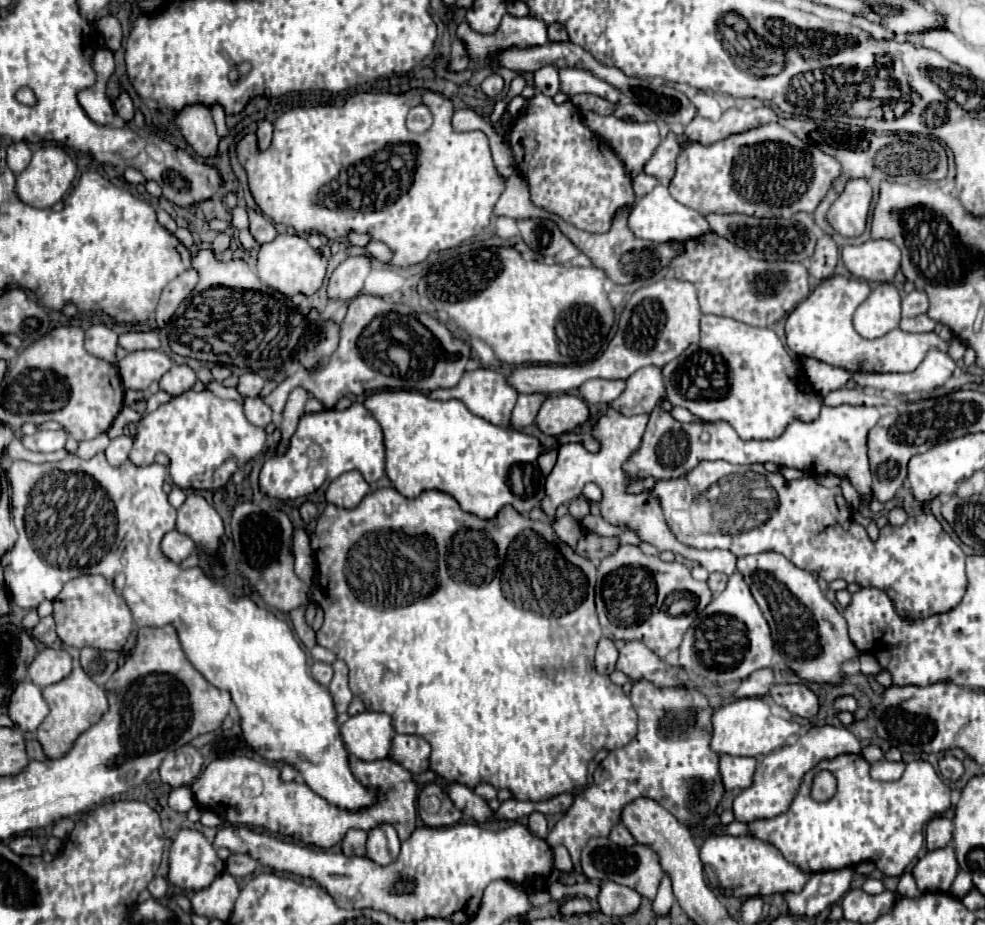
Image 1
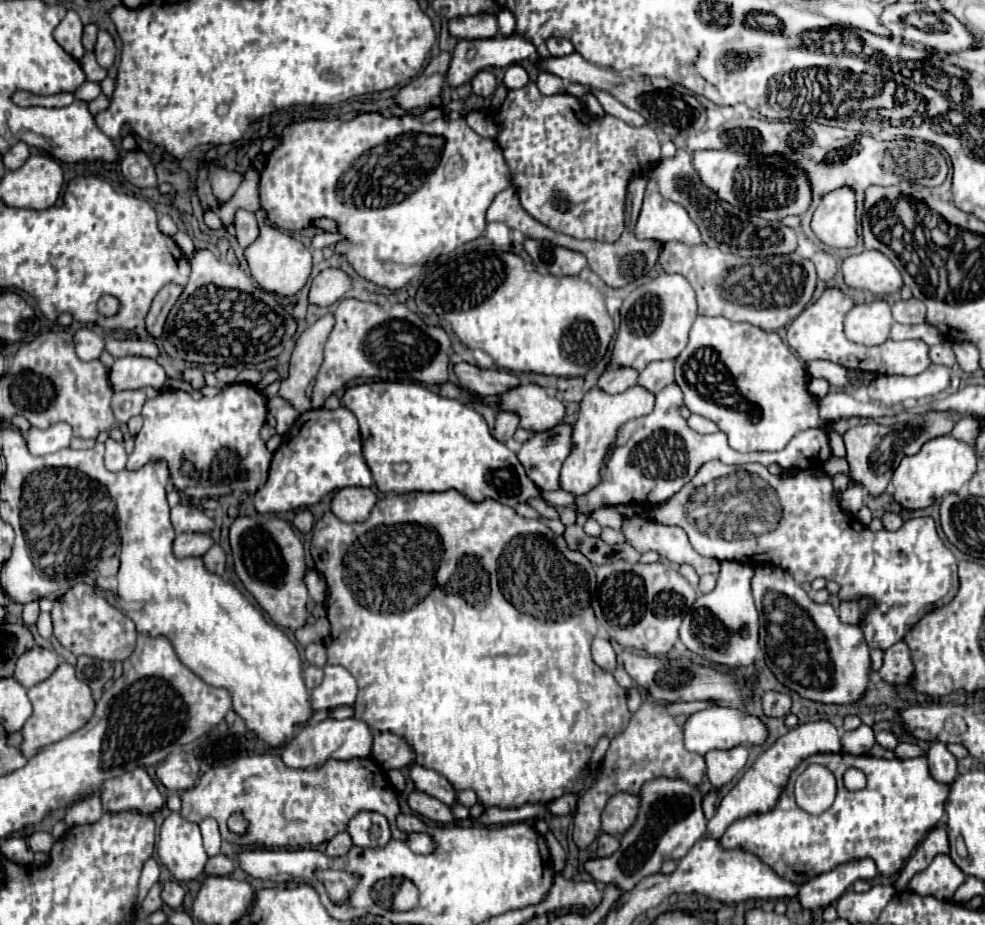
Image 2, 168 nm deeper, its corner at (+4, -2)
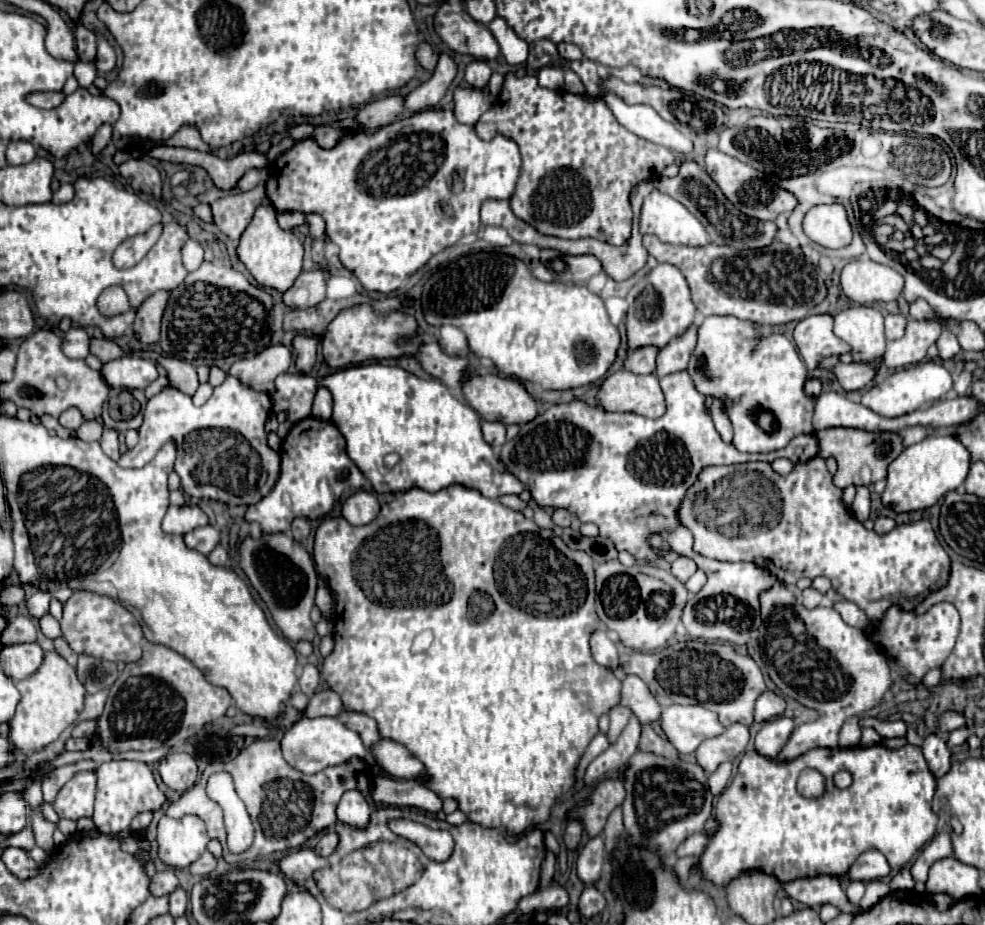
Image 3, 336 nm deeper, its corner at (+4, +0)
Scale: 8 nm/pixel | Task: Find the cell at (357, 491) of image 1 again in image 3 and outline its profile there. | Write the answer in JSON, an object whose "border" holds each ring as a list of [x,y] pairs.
{"border":[[[366,490],[354,492],[342,504],[342,516],[354,526],[364,526],[364,524],[372,522],[378,512],[380,512],[380,504],[378,504],[376,496]]]}

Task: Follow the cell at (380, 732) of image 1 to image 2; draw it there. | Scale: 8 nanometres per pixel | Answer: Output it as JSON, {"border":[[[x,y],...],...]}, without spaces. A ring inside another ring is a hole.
{"border":[[[326,718],[318,724],[308,724],[306,728],[298,730],[292,740],[288,740],[282,750],[282,762],[288,768],[310,768],[310,766],[320,766],[330,758],[334,760],[366,758],[370,754],[370,746],[372,746],[372,732],[366,726],[366,722],[354,720],[354,718],[348,718],[348,720]],[[296,750],[302,750],[302,754],[298,756]]]}

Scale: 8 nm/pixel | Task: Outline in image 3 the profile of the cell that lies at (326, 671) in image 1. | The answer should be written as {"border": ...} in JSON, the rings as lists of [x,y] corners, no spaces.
{"border":[[[306,664],[304,670],[302,670],[302,676],[300,676],[300,680],[298,680],[300,690],[302,690],[304,694],[312,696],[312,694],[316,692],[316,688],[318,688],[318,682],[320,682],[320,672],[318,672],[318,668],[316,668],[314,664]]]}

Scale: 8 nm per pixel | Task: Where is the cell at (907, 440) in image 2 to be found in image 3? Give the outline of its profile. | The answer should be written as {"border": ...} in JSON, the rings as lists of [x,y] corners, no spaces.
{"border":[[[826,428],[816,432],[818,438],[818,456],[820,458],[836,458],[838,472],[834,474],[834,484],[838,488],[854,486],[870,486],[878,480],[886,478],[886,470],[892,460],[896,460],[902,450],[904,442],[898,432],[866,432],[858,428]]]}

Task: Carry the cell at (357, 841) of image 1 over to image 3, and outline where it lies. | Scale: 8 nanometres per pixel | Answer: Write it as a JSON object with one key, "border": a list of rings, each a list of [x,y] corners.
{"border":[[[332,830],[332,832],[328,832],[328,834],[322,836],[322,840],[320,840],[318,846],[316,846],[316,852],[318,852],[320,856],[328,858],[328,856],[336,850],[336,846],[338,846],[338,834]]]}

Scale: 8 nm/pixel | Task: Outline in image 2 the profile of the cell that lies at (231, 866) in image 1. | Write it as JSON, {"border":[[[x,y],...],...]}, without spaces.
{"border":[[[224,854],[208,858],[208,862],[204,866],[204,874],[206,876],[228,876],[232,870],[234,870],[234,864]]]}

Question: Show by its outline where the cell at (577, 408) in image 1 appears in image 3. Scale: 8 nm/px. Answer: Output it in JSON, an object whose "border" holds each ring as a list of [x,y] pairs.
{"border":[[[486,374],[486,376],[470,376],[464,382],[464,396],[470,402],[470,406],[480,412],[486,420],[494,420],[494,422],[502,422],[502,424],[526,424],[530,420],[534,420],[534,416],[538,416],[538,402],[528,394],[528,390],[524,388],[522,382],[512,380],[512,378],[500,378],[494,374]]]}

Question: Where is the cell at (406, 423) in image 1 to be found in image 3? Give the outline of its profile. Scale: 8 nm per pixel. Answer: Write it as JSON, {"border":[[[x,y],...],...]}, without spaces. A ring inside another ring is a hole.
{"border":[[[386,364],[352,366],[346,370],[338,370],[322,380],[316,380],[308,374],[282,374],[276,380],[276,394],[272,396],[274,412],[288,412],[292,422],[310,416],[310,408],[318,384],[324,384],[332,392],[334,398],[332,422],[342,430],[346,438],[348,456],[362,470],[362,474],[372,482],[374,492],[378,494],[388,490],[404,492],[412,486],[418,486],[428,492],[438,492],[450,484],[464,484],[468,488],[482,492],[482,496],[486,498],[500,498],[504,494],[524,492],[524,484],[514,474],[506,472],[506,466],[502,464],[502,460],[498,460],[498,454],[482,438],[478,412],[474,412],[474,408],[456,400],[450,394],[450,390],[438,380],[420,380],[398,366],[386,366]],[[390,452],[400,454],[400,462],[392,470],[384,466],[384,456]]]}

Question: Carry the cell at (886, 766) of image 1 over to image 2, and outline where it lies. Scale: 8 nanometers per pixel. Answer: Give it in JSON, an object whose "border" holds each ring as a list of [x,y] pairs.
{"border":[[[900,742],[896,746],[894,754],[896,754],[896,758],[914,758],[914,756],[922,756],[926,752],[918,744],[914,744],[914,742]]]}

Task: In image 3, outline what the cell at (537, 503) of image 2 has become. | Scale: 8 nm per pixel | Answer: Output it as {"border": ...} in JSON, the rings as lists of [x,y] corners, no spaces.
{"border":[[[517,495],[501,496],[499,502],[516,511],[522,511],[527,506],[527,503],[522,501]]]}

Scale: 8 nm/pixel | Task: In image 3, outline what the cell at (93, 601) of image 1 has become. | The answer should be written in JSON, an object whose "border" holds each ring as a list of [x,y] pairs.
{"border":[[[76,590],[64,602],[64,614],[60,620],[62,638],[76,654],[94,656],[110,662],[136,662],[142,656],[142,628],[138,620],[118,602],[108,596],[100,596],[94,592]]]}

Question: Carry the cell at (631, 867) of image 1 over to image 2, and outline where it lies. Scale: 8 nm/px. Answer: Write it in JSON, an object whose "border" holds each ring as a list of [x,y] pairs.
{"border":[[[654,778],[642,784],[638,794],[640,808],[636,824],[620,838],[620,848],[610,858],[586,862],[586,872],[604,884],[616,884],[632,890],[642,878],[660,872],[666,860],[680,860],[700,838],[706,836],[706,818],[702,812],[702,794],[682,778]]]}

